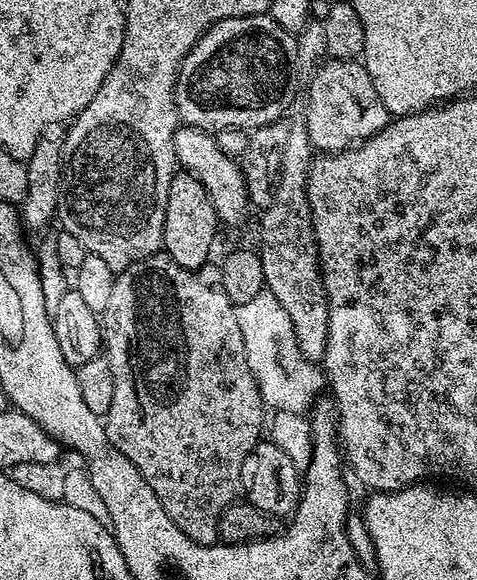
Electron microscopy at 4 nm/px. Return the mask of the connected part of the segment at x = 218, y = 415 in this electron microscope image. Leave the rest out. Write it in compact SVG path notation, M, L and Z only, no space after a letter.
M165 253L150 255L133 268L134 287L138 290L138 320L134 323L134 331L110 331L104 335L104 354L112 365L114 388L112 389L112 409L104 417L106 436L114 448L152 485L152 493L160 501L164 513L172 517L172 521L197 543L219 542L218 522L226 507L230 507L239 498L242 491L242 466L248 453L254 451L254 446L263 438L264 423L262 427L262 411L264 404L258 383L254 379L252 369L248 369L248 357L244 353L244 337L240 337L240 321L236 321L236 307L231 303L228 293L224 293L222 272L217 266L207 265L197 267L194 271L184 269L172 261L172 257Z

